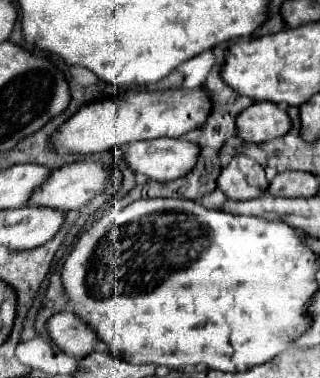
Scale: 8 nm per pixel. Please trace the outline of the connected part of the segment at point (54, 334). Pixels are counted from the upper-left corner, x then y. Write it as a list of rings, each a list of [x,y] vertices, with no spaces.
[[[71,311],[53,315],[47,321],[47,333],[61,353],[77,357],[77,359],[95,351],[95,345],[99,343],[95,331],[87,327],[87,323],[83,323]]]

